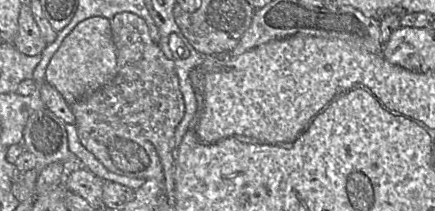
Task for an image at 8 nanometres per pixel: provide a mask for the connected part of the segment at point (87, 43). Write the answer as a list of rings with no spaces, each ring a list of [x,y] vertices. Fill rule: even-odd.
[[[94,16],[78,23],[51,58],[45,82],[52,85],[71,106],[84,96],[109,84],[117,73],[116,50],[110,20]]]

